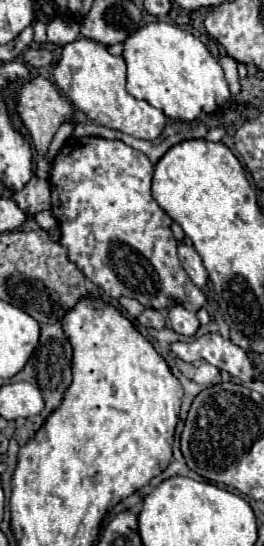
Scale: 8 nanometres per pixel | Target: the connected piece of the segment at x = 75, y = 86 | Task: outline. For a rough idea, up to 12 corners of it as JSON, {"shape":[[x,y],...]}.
{"shape":[[67,43],[55,81],[97,125],[157,139],[161,109],[125,89],[105,45]]}

